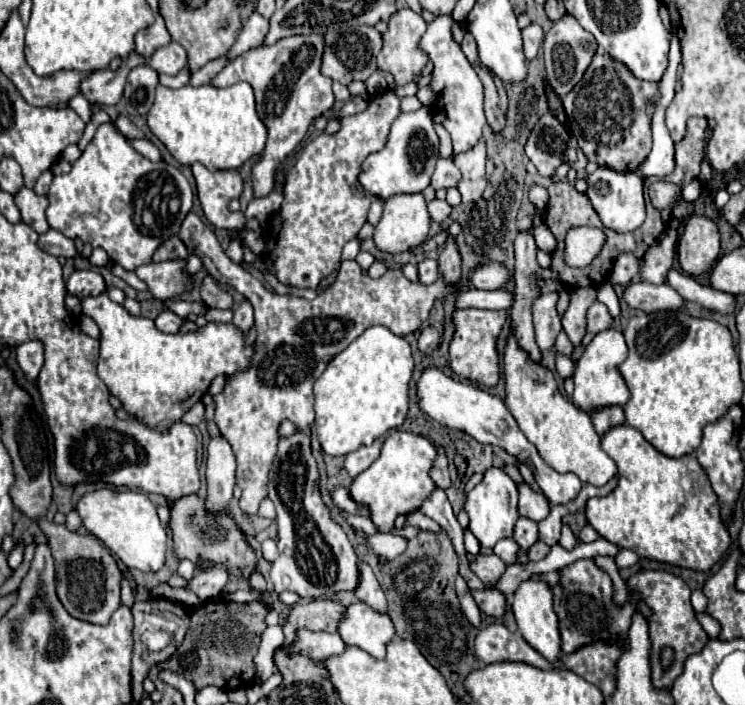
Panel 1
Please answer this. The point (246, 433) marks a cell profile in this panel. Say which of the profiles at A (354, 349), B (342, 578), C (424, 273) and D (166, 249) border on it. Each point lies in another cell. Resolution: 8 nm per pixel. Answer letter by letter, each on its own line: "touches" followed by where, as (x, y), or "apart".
A: touches (341, 352)
B: touches (270, 467)
C: touches (429, 284)
D: touches (183, 242)

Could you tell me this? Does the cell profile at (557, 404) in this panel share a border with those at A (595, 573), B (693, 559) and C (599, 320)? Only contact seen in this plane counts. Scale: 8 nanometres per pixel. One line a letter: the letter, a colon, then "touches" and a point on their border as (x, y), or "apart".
A: apart
B: touches (608, 455)
C: apart

